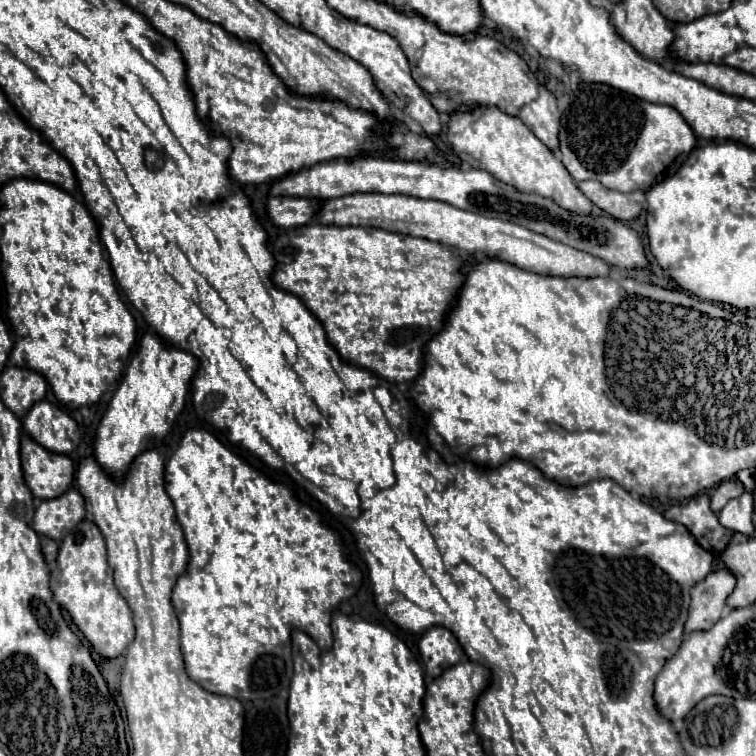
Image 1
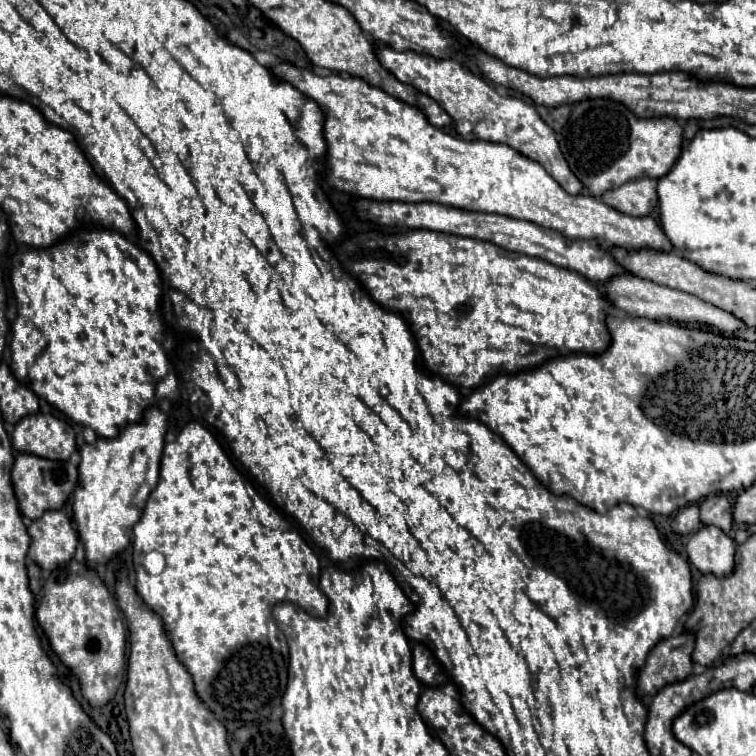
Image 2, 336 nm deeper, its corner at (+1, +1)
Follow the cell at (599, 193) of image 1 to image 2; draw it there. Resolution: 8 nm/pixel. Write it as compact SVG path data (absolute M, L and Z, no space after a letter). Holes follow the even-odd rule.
M648 177L632 179L618 189L606 191L602 195L602 199L604 199L604 203L608 203L608 207L612 207L624 215L644 217L658 205L656 185L658 185L656 179L648 179Z

